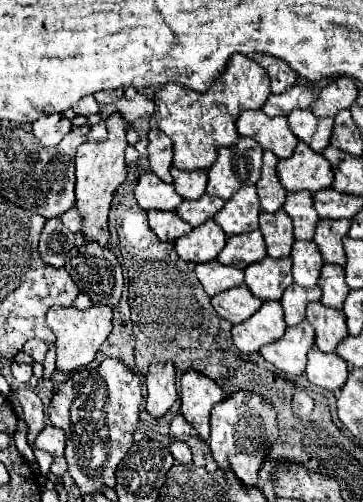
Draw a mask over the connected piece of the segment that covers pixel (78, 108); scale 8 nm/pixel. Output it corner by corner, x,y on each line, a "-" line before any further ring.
85,96
73,106
73,112
79,116
91,116
91,114
99,112
99,104
97,104
95,96

